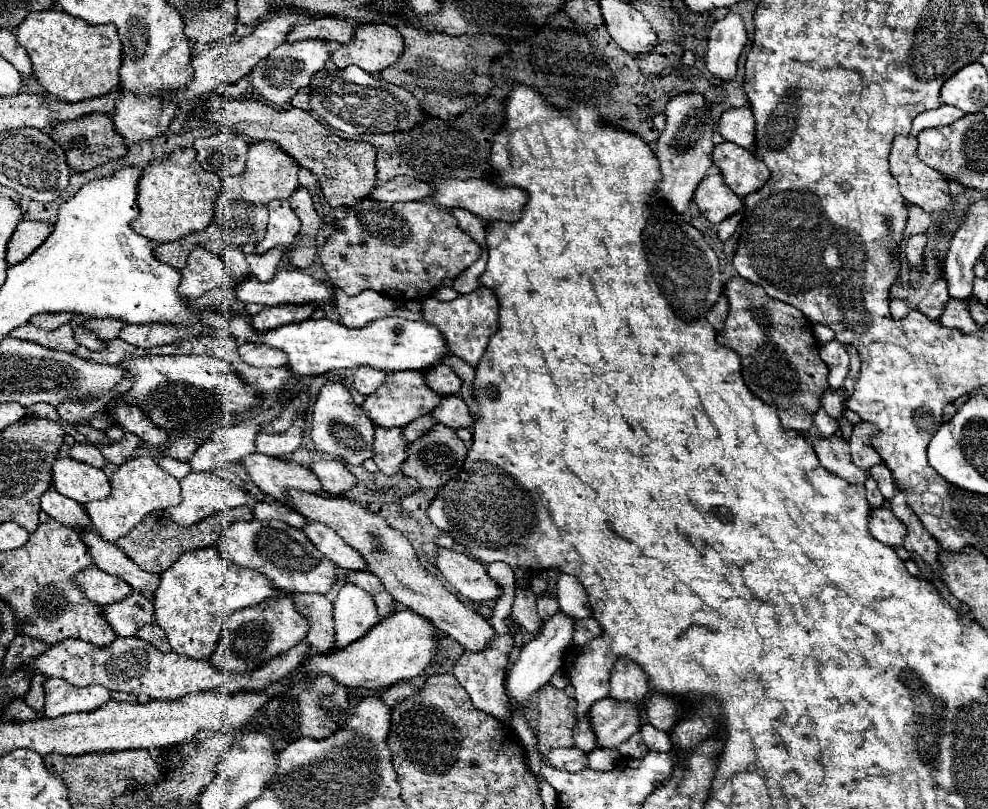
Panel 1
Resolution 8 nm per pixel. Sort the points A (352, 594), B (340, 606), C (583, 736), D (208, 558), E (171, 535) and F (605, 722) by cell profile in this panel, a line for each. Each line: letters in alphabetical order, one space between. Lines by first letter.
A B
C
D
E
F

